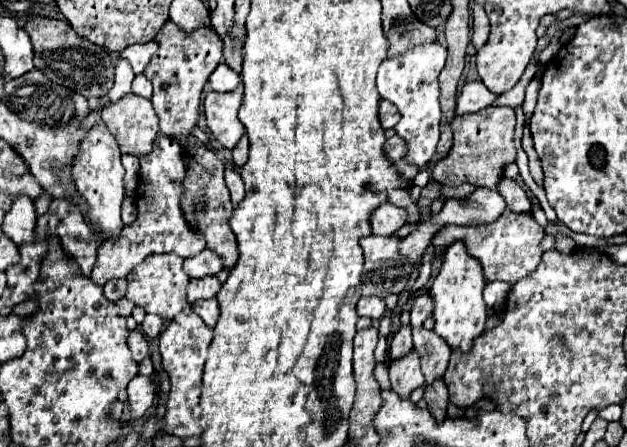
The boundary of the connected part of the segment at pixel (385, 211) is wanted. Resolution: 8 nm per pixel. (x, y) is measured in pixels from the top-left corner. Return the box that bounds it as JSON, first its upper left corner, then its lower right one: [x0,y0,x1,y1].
[372,203,408,235]

